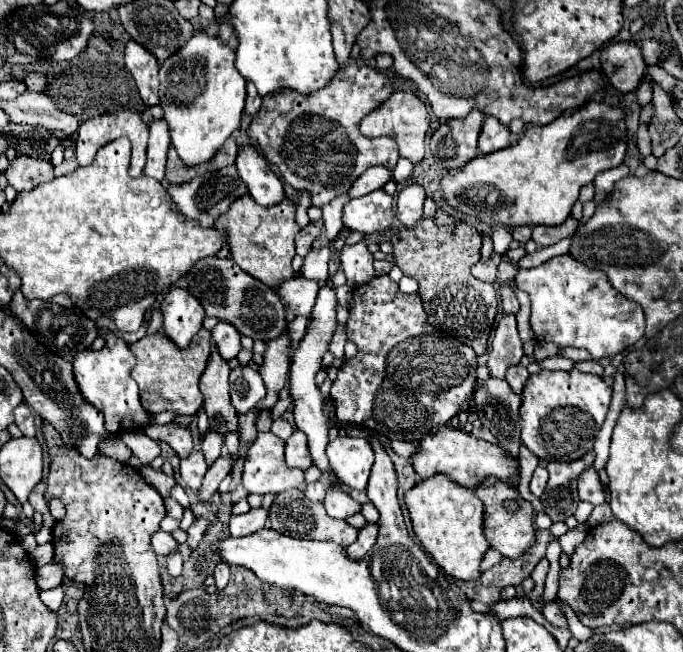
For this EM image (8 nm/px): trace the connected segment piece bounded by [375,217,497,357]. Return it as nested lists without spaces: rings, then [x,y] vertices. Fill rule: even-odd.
[[[429,217],[429,219],[421,219],[421,223],[417,223],[415,227],[405,227],[399,233],[395,233],[391,237],[391,245],[393,245],[395,261],[393,263],[375,261],[375,273],[385,275],[393,267],[399,267],[403,271],[403,275],[417,279],[419,295],[423,301],[423,309],[429,317],[429,323],[433,327],[437,327],[439,331],[469,345],[475,351],[475,355],[481,357],[487,351],[489,335],[491,335],[495,313],[497,313],[497,289],[491,283],[483,283],[471,275],[471,265],[475,265],[481,259],[481,235],[465,223],[437,225],[435,219]]]

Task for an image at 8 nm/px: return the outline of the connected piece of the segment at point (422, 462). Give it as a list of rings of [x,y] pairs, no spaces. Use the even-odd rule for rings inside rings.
[[[455,427],[433,429],[433,433],[419,439],[417,447],[419,449],[411,457],[411,463],[413,463],[413,469],[419,479],[427,479],[431,475],[443,473],[443,475],[451,477],[457,485],[467,487],[467,489],[473,489],[477,485],[477,481],[481,481],[485,477],[497,477],[505,483],[509,483],[509,479],[513,479],[513,463],[509,463],[509,459],[505,459],[505,451],[501,451],[501,447],[481,441],[461,429],[455,429]]]

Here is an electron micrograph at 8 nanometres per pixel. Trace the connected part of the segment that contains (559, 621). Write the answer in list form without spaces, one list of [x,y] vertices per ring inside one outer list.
[[[549,603],[549,605],[545,605],[545,607],[543,607],[543,617],[545,617],[551,625],[555,625],[555,627],[561,627],[561,629],[567,627],[567,617],[565,617],[565,613],[563,613],[563,609],[561,609],[559,603]]]

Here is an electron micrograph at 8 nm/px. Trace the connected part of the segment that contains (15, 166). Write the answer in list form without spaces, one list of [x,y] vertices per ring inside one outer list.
[[[17,153],[9,161],[5,177],[7,177],[9,185],[17,193],[21,193],[21,191],[29,191],[29,189],[33,189],[45,181],[51,181],[55,175],[53,175],[53,163],[51,161],[41,161],[41,159],[33,159],[29,155]]]

